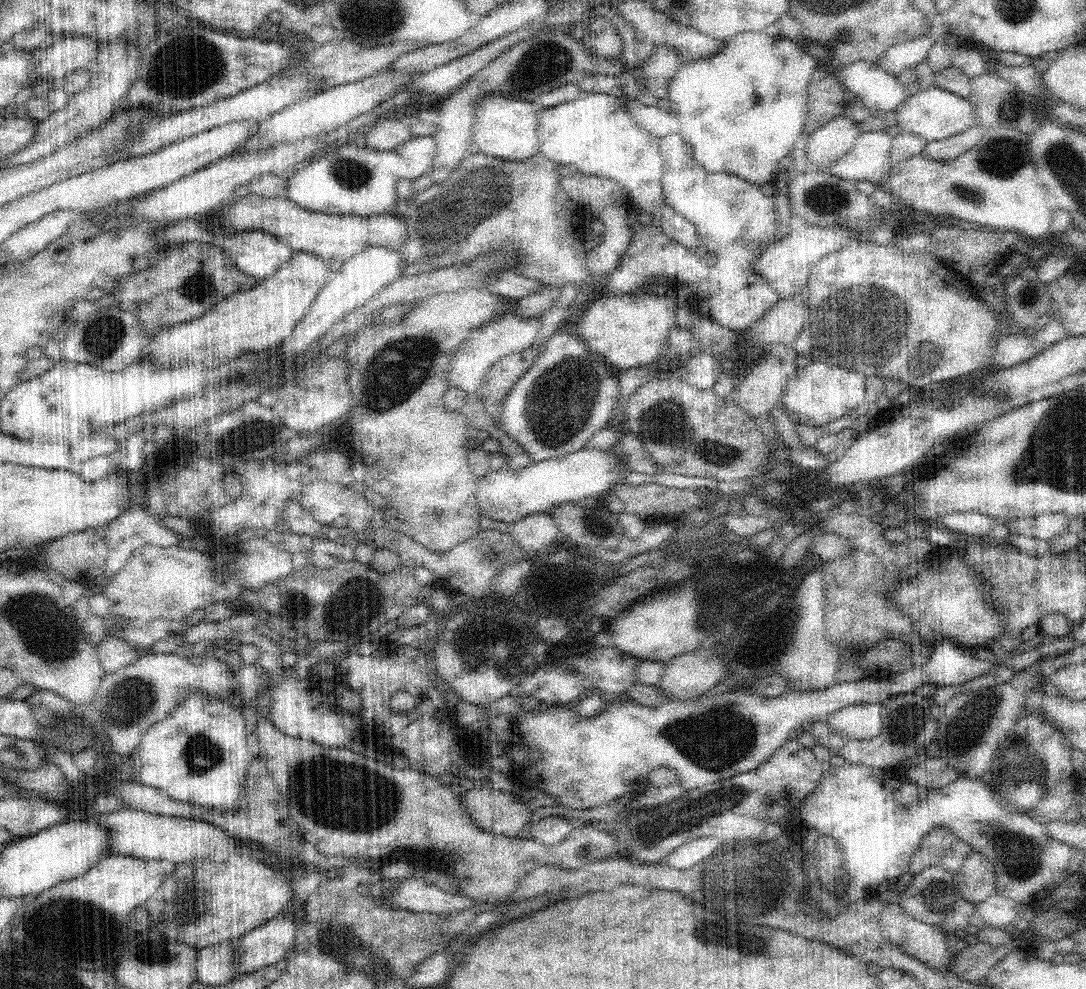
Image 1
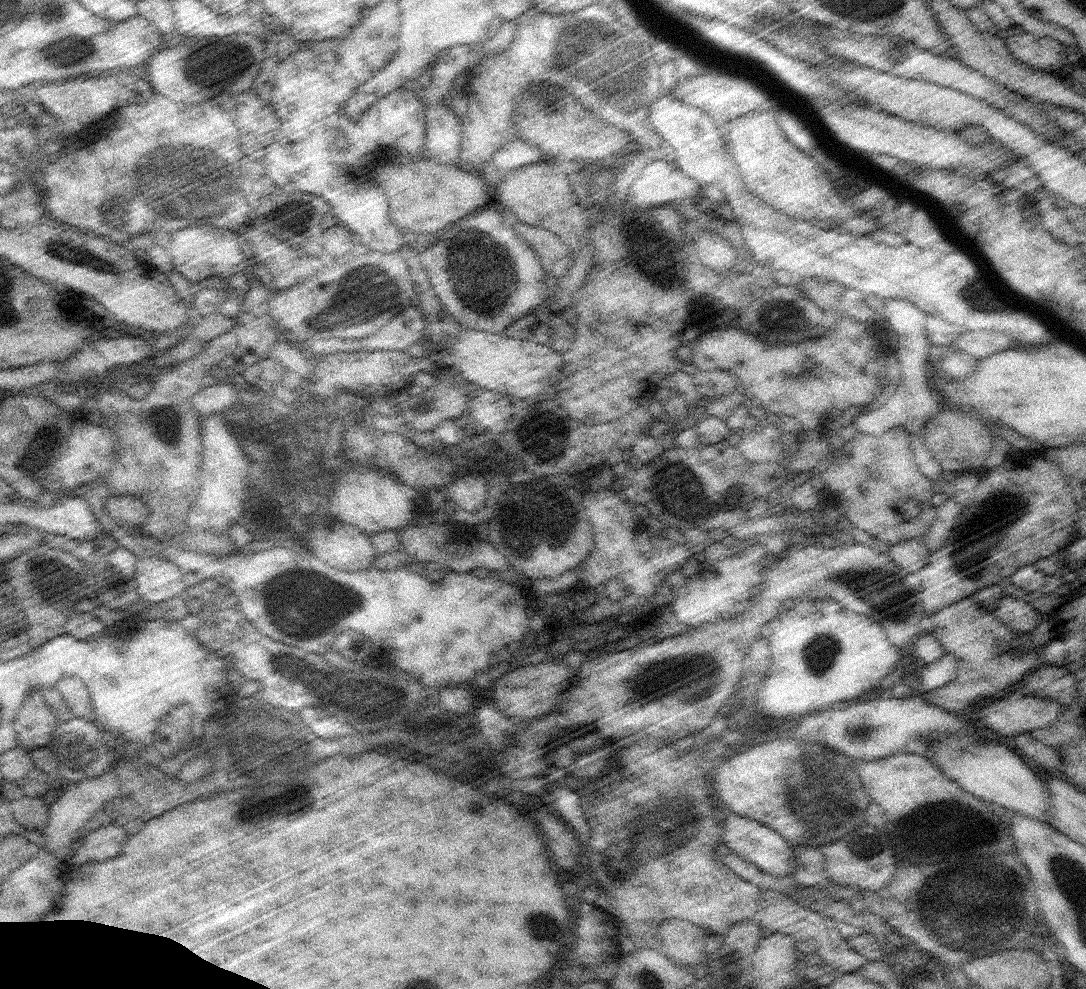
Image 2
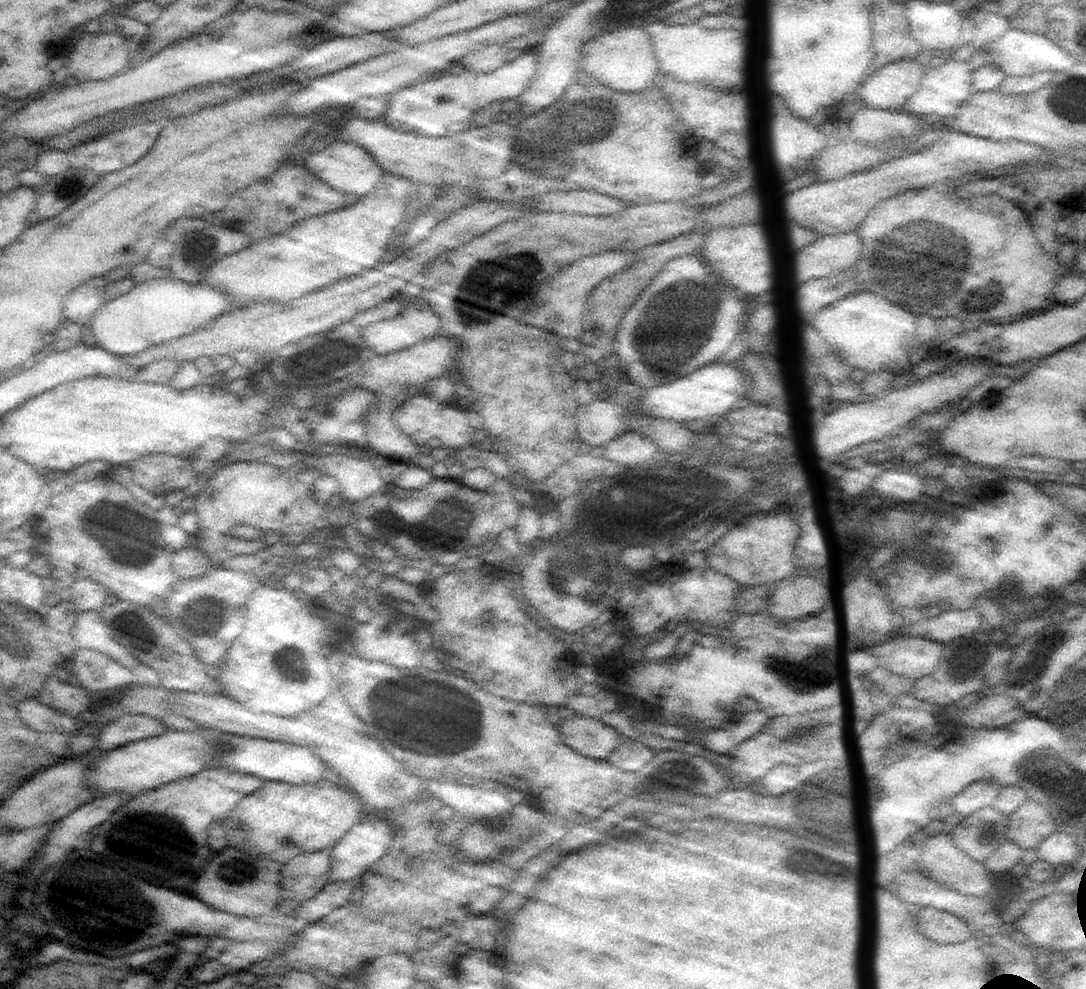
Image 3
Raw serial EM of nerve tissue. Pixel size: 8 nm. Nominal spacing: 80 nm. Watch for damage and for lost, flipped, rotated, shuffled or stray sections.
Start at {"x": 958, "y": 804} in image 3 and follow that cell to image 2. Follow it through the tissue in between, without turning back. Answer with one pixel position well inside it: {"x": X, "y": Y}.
{"x": 75, "y": 693}

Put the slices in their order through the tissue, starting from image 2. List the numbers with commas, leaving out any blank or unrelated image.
2, 1, 3

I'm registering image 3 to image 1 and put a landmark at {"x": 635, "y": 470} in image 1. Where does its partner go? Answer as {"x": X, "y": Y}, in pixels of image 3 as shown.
{"x": 750, "y": 394}

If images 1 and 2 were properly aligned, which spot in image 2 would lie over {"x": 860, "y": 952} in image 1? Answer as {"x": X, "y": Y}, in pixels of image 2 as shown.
{"x": 147, "y": 813}

